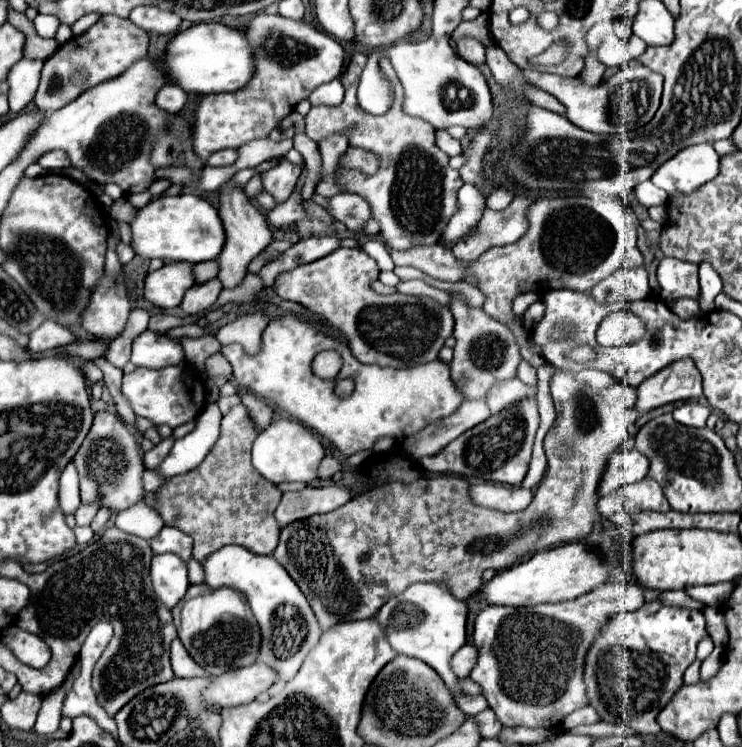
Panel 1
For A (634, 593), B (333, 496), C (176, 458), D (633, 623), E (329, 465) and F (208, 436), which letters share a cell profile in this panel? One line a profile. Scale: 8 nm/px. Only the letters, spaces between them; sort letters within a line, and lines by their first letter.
A
B
C F
D
E

